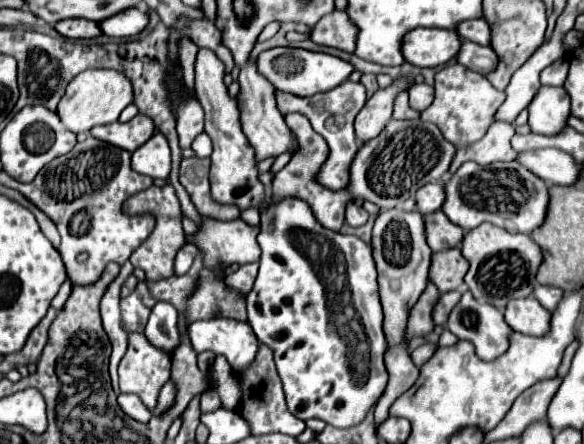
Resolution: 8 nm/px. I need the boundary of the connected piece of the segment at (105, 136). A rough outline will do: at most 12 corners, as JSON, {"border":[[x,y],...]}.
{"border":[[150,117],[90,129],[96,139],[136,151],[154,133]]}

